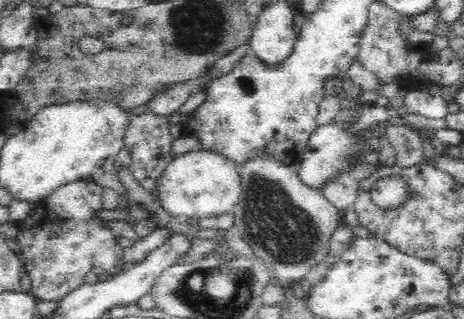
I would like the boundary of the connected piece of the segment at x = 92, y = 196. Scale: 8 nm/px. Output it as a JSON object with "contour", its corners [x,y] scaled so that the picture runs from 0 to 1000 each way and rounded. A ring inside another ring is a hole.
{"contour":[[[164,567],[123,589],[103,621],[67,639],[60,677],[39,699],[41,734],[37,762],[45,799],[45,828],[67,878],[67,915],[84,940],[129,944],[149,915],[175,897],[179,868],[196,853],[198,840],[218,840],[231,850],[265,840],[261,790],[265,777],[248,759],[250,740],[235,715],[220,708],[218,680],[209,665],[222,658],[220,592],[205,574]]]}

